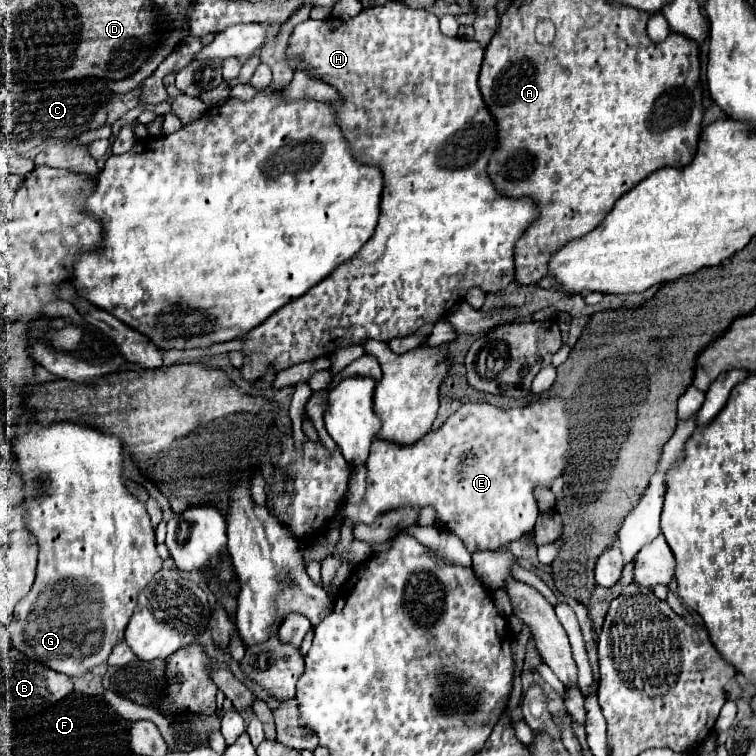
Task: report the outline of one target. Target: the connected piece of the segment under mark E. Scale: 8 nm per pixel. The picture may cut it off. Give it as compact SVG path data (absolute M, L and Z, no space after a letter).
M562 398L538 400L526 408L512 410L500 410L490 404L462 404L438 430L430 430L414 444L396 444L376 438L364 464L368 470L366 496L360 504L346 504L342 508L342 520L354 528L358 524L372 524L378 514L408 502L418 508L432 504L436 506L436 524L454 532L470 554L496 550L534 528L538 518L538 504L532 494L534 486L550 486L552 480L562 474L568 436L568 410Z

